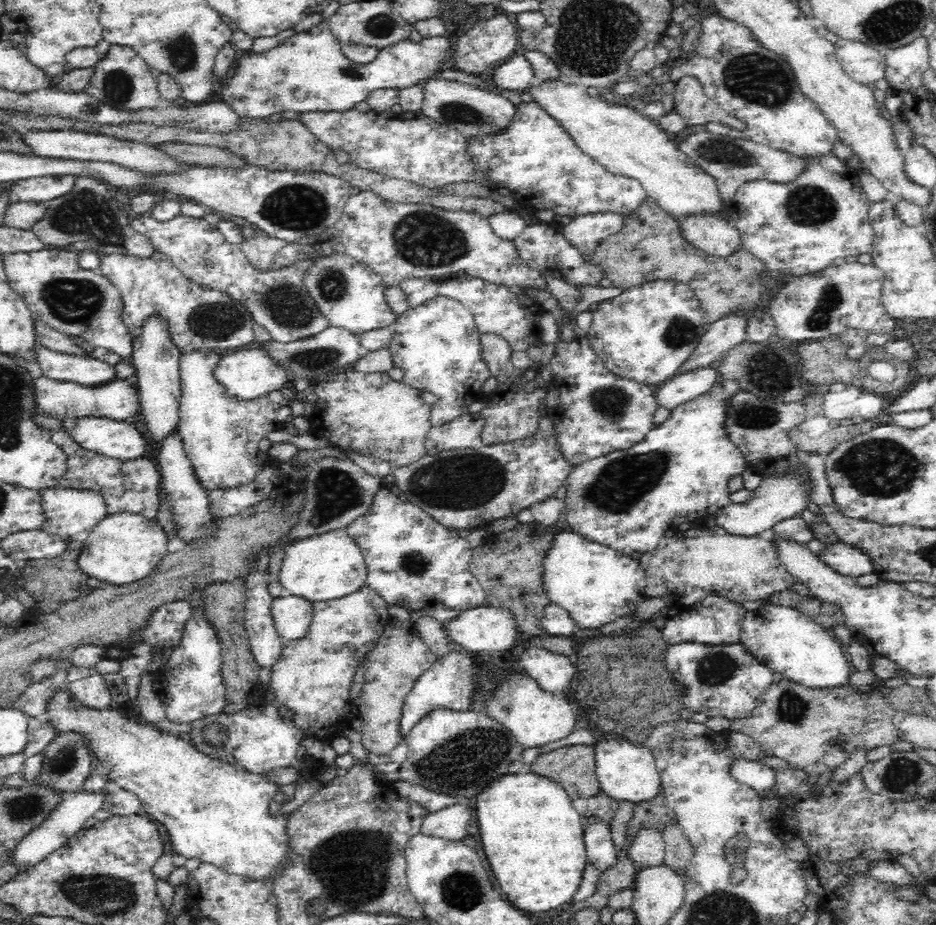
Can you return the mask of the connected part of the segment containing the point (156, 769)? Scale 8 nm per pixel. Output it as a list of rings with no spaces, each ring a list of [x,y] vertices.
[[[65,686],[51,694],[45,708],[45,716],[55,736],[79,734],[87,744],[94,769],[112,781],[114,788],[134,794],[140,800],[143,812],[166,826],[172,841],[172,854],[187,859],[198,858],[220,867],[224,872],[253,879],[272,875],[273,868],[283,861],[285,852],[288,852],[285,820],[290,814],[284,815],[275,808],[273,798],[280,788],[265,775],[242,770],[227,759],[209,757],[188,741],[163,732],[150,723],[140,722],[138,718],[125,714],[123,709],[120,711],[114,706],[103,709],[88,707]]]

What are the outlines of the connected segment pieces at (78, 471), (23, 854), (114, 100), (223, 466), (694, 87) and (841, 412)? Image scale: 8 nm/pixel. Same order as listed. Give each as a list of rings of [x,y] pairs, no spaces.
[[[51,430],[52,441],[68,455],[67,469],[61,478],[60,486],[67,489],[100,491],[106,499],[108,514],[129,512],[156,519],[162,507],[160,499],[160,470],[146,457],[122,461],[108,458],[93,450],[88,450],[75,442],[75,439],[62,430]]]
[[[83,790],[68,792],[65,795],[65,802],[55,810],[53,816],[44,822],[40,828],[36,828],[31,834],[28,834],[28,837],[25,837],[23,842],[20,842],[14,854],[14,863],[20,867],[20,872],[25,871],[36,861],[50,854],[50,852],[58,850],[60,846],[65,846],[72,836],[75,836],[82,828],[85,828],[84,822],[94,816],[98,810],[102,809],[104,798],[106,796],[100,797],[98,795],[92,795]]]
[[[110,45],[103,57],[92,67],[85,92],[115,109],[138,110],[155,107],[161,95],[157,90],[158,73],[129,46]]]
[[[182,349],[179,359],[181,378],[181,397],[179,400],[179,421],[177,429],[182,436],[184,449],[188,459],[192,461],[196,475],[204,487],[209,490],[215,488],[234,488],[248,484],[267,463],[261,454],[258,444],[273,430],[282,429],[286,417],[291,413],[290,405],[293,399],[286,398],[282,391],[273,390],[264,396],[252,400],[242,400],[226,391],[226,387],[216,379],[215,371],[220,360],[227,351],[217,349]]]
[[[682,75],[673,86],[673,96],[673,109],[684,117],[686,129],[696,130],[708,122],[718,122],[744,133],[747,130],[744,121],[728,114],[714,100],[707,98],[696,75]]]
[[[846,386],[842,392],[826,392],[823,409],[829,419],[851,419],[861,416],[866,421],[880,418],[884,398],[858,386]]]

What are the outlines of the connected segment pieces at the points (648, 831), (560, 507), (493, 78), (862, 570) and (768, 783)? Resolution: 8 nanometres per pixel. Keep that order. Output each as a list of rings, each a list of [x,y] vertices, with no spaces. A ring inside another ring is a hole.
[[[643,828],[632,840],[627,855],[637,868],[657,865],[665,862],[665,841],[662,831],[655,828]]]
[[[549,498],[529,506],[517,513],[518,523],[540,523],[544,526],[559,527],[563,524],[564,499]]]
[[[524,54],[510,58],[508,62],[494,68],[486,80],[500,90],[524,92],[534,84],[534,69]]]
[[[840,541],[827,545],[818,555],[836,572],[850,578],[856,579],[874,573],[874,564],[863,550]]]
[[[736,758],[736,762],[732,764],[732,773],[739,782],[748,784],[759,794],[764,790],[772,790],[772,786],[776,784],[773,768],[758,761],[750,762]]]

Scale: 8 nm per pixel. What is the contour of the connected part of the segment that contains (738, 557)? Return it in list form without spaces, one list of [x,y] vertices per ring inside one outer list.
[[[716,524],[702,529],[691,528],[686,534],[679,536],[663,536],[652,549],[643,552],[637,560],[643,566],[647,575],[645,598],[669,598],[672,605],[678,604],[685,608],[700,602],[708,594],[726,597],[738,603],[750,600],[767,600],[775,592],[792,589],[793,584],[799,584],[792,579],[783,566],[777,561],[773,542],[766,535],[734,535]]]

